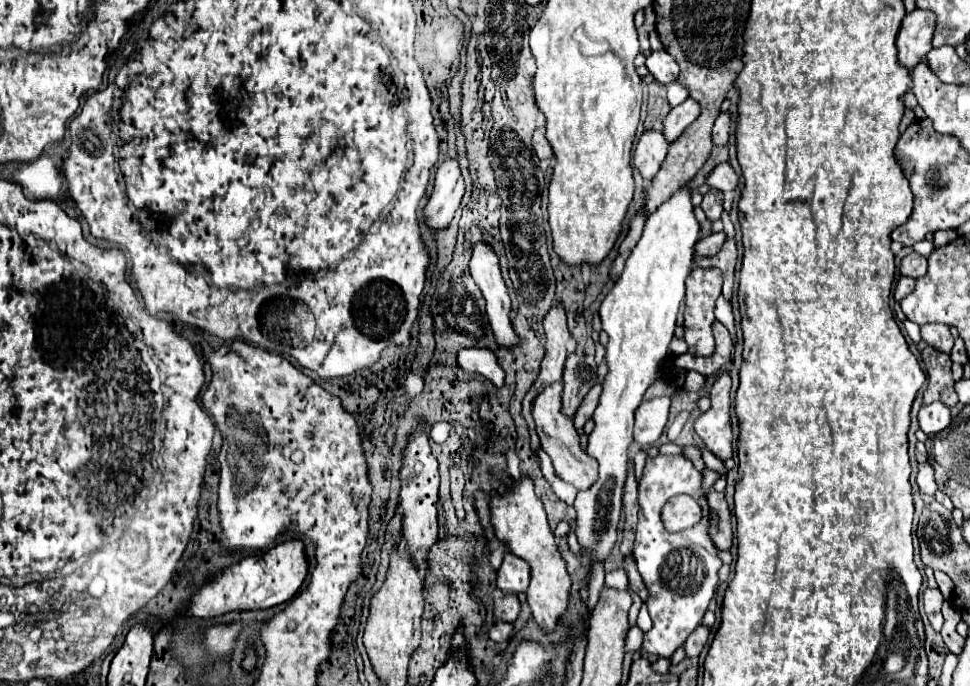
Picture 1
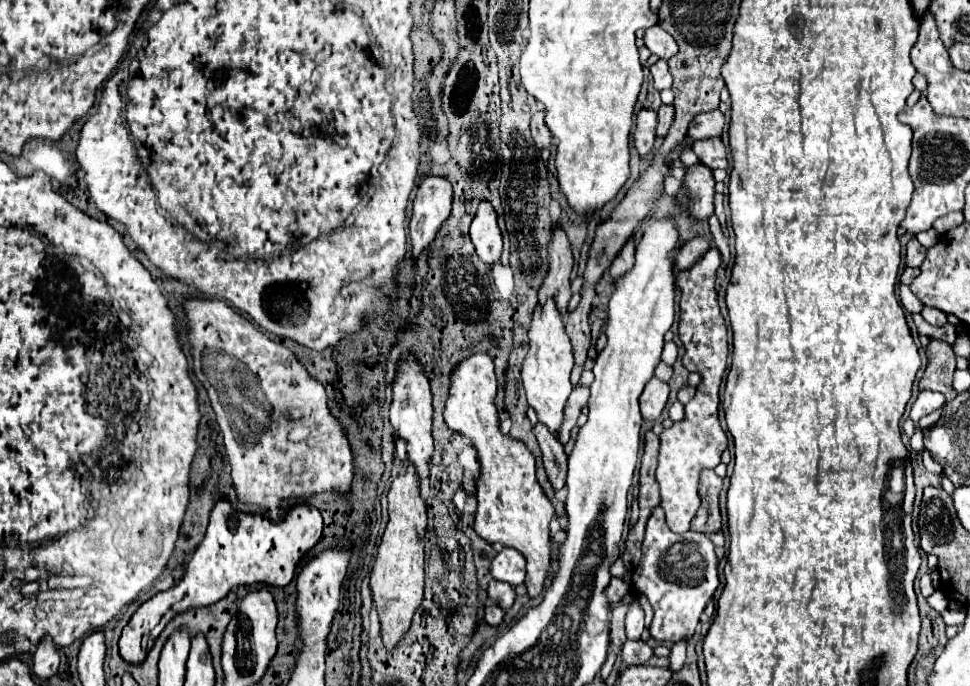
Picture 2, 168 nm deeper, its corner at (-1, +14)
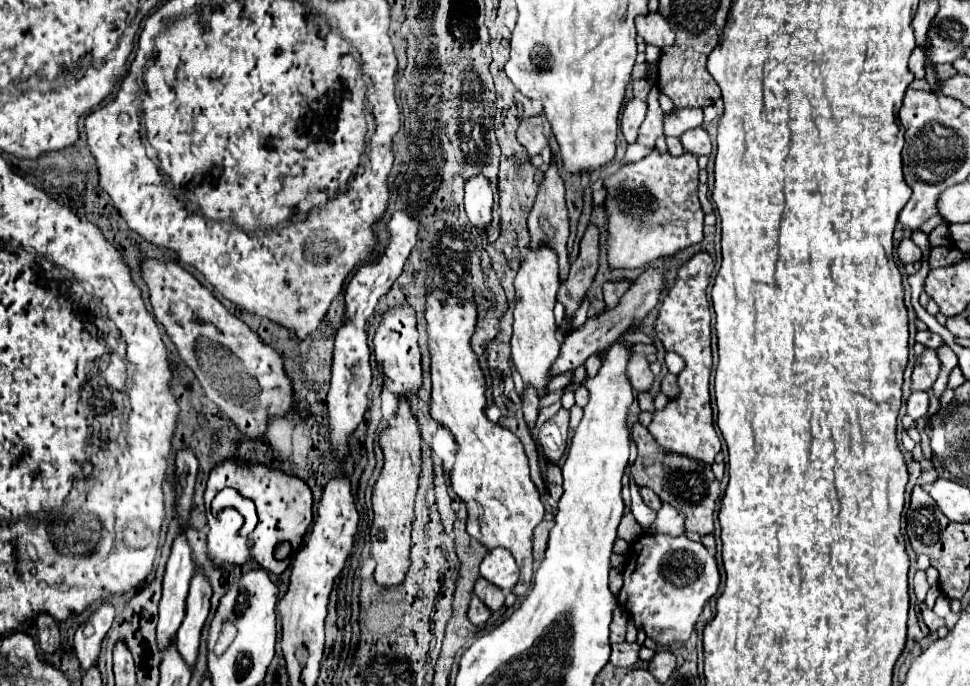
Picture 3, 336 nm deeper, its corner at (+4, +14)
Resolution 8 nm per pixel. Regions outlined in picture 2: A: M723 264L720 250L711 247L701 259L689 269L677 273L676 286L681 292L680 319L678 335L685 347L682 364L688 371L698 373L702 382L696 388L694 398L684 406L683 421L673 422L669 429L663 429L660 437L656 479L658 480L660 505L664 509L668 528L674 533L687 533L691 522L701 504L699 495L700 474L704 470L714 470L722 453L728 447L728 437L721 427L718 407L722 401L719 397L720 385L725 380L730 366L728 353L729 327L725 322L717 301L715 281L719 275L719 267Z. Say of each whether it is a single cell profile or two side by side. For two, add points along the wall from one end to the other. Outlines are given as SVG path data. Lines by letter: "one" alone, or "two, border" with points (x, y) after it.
A: one

